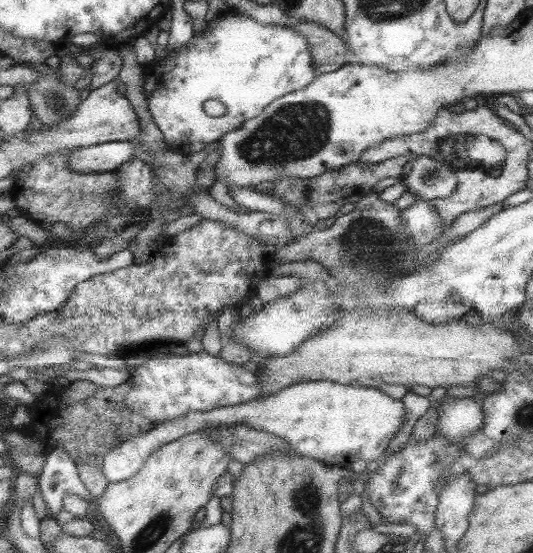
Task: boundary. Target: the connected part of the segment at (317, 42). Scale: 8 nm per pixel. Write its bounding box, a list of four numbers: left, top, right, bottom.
[293,21,349,74]

